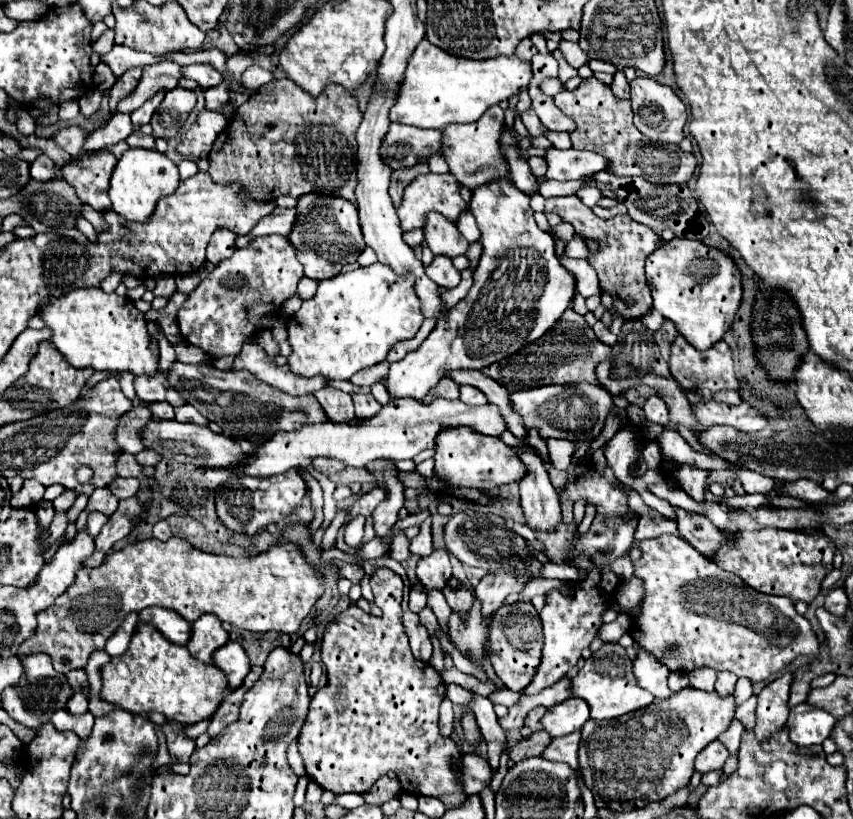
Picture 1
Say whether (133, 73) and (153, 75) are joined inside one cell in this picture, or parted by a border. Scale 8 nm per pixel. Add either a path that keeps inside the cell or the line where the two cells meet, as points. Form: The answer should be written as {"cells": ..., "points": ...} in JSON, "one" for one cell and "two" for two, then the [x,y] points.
{"cells":"two","points":[[115,113],[119,101],[128,97],[128,94],[131,94],[132,90],[135,90],[139,84],[142,68]]}

